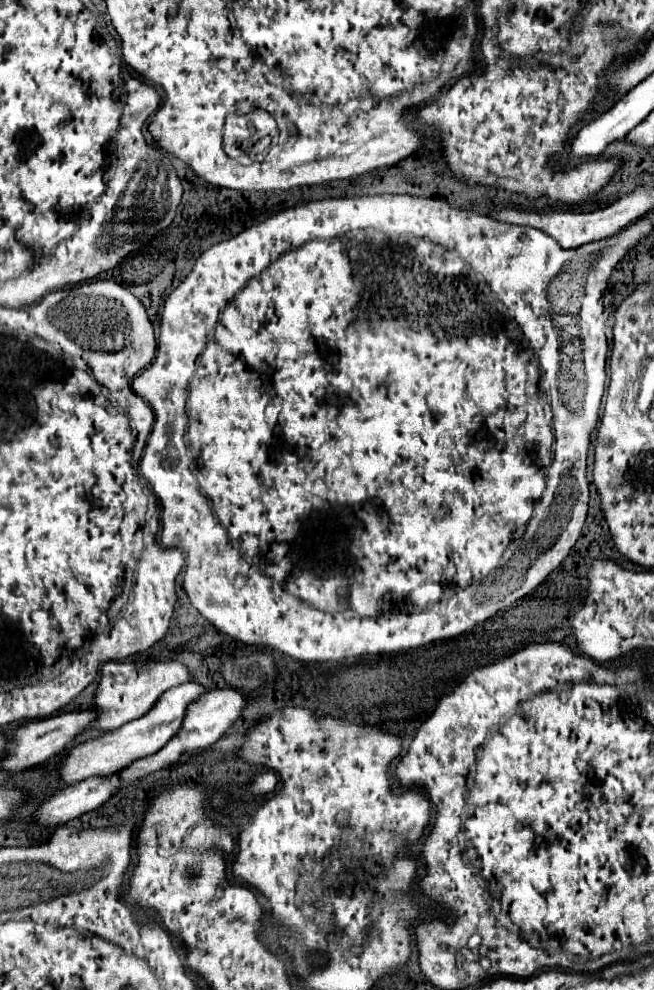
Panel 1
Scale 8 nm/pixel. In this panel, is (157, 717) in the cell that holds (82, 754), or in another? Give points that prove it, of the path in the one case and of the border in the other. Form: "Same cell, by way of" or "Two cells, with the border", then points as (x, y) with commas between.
Same cell, by way of (140, 725)

